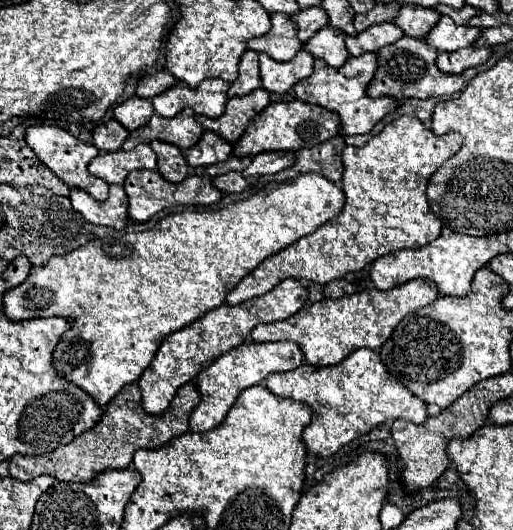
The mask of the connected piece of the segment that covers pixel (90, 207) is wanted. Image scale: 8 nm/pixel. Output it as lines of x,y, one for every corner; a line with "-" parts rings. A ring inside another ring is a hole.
110,185
110,197
96,201
82,189
70,191
72,207
94,225
106,225
112,229
124,229
128,221
128,195
122,185

